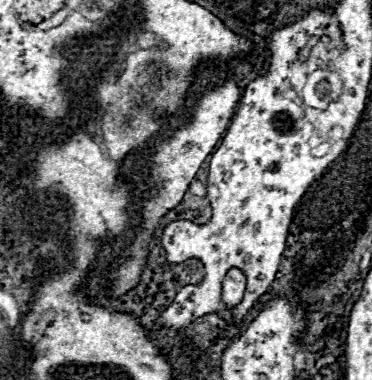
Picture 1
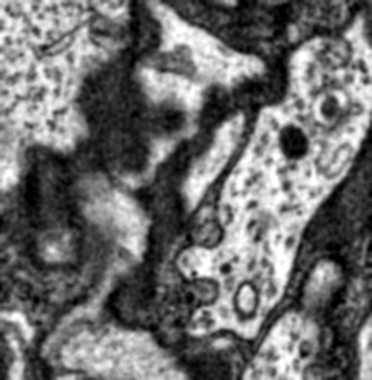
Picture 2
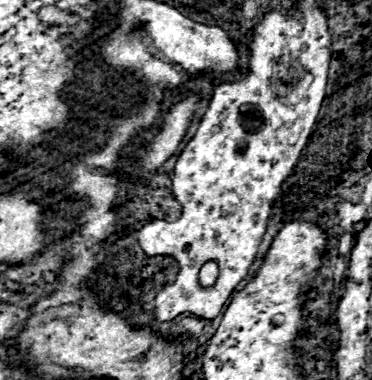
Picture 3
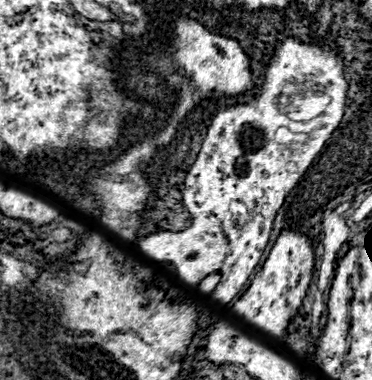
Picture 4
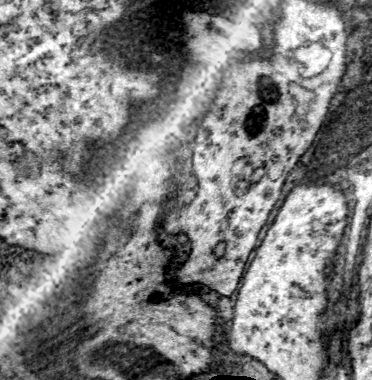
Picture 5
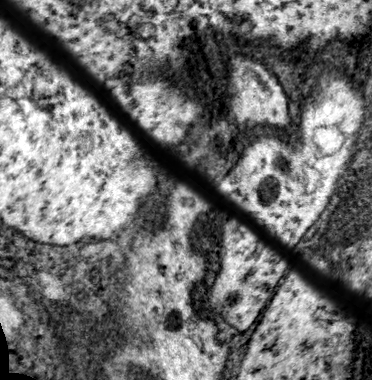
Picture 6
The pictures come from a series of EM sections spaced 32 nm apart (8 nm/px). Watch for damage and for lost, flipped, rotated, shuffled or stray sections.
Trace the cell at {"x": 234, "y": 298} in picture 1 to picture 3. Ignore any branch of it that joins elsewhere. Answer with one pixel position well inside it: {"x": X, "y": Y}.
{"x": 208, "y": 276}

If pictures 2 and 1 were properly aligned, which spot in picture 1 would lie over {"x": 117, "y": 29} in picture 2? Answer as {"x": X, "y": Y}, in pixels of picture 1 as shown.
{"x": 111, "y": 9}

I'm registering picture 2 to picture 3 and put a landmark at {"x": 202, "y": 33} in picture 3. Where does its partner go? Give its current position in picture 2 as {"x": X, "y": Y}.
{"x": 243, "y": 60}

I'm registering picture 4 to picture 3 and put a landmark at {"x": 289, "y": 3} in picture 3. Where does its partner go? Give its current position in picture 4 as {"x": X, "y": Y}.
{"x": 307, "y": 29}

